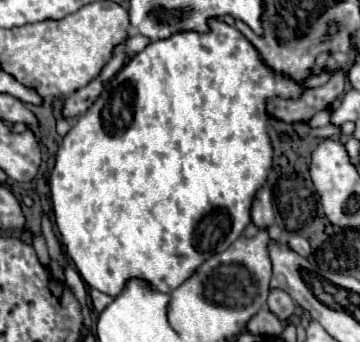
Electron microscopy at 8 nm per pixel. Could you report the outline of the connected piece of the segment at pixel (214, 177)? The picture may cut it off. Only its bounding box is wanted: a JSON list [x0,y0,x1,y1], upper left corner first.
[51,18,331,296]

